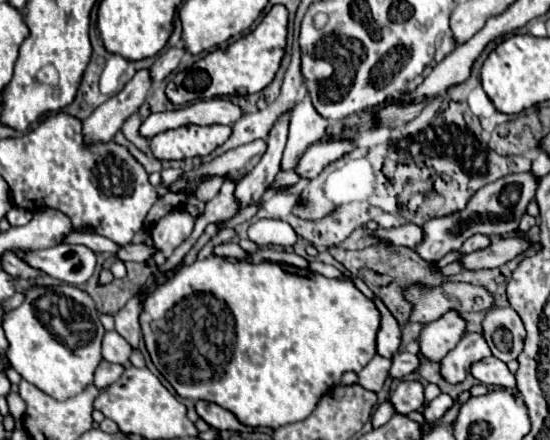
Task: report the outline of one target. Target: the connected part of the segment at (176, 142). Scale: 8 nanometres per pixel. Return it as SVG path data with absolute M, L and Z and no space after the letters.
M181 126L157 134L149 144L157 160L187 160L207 156L231 136L231 126Z

